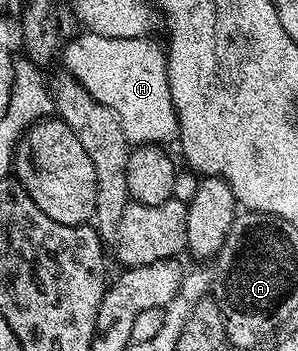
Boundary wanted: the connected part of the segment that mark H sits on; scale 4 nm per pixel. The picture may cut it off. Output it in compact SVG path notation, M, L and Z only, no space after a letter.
M80 32L62 50L67 73L80 82L94 100L116 113L122 132L132 144L175 143L180 133L174 100L170 96L168 59L161 43L159 46L152 41L156 40L110 40L110 36Z

